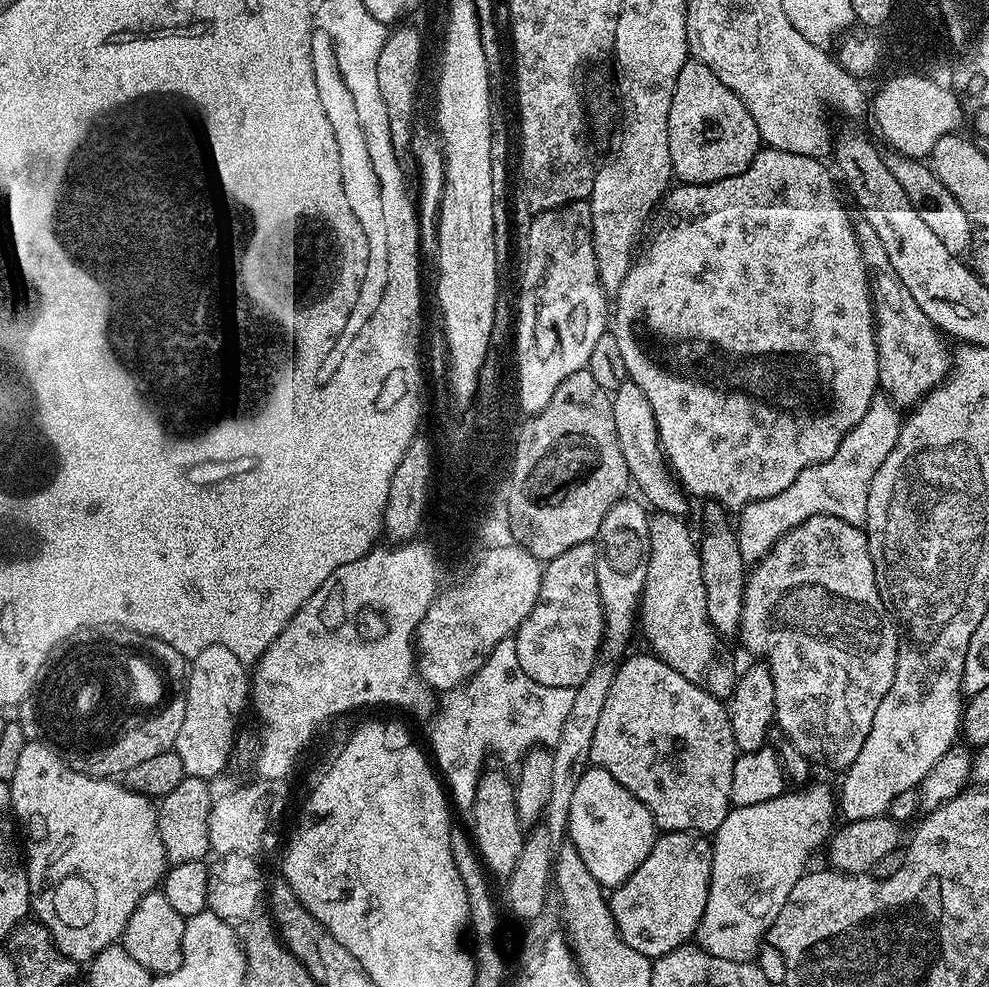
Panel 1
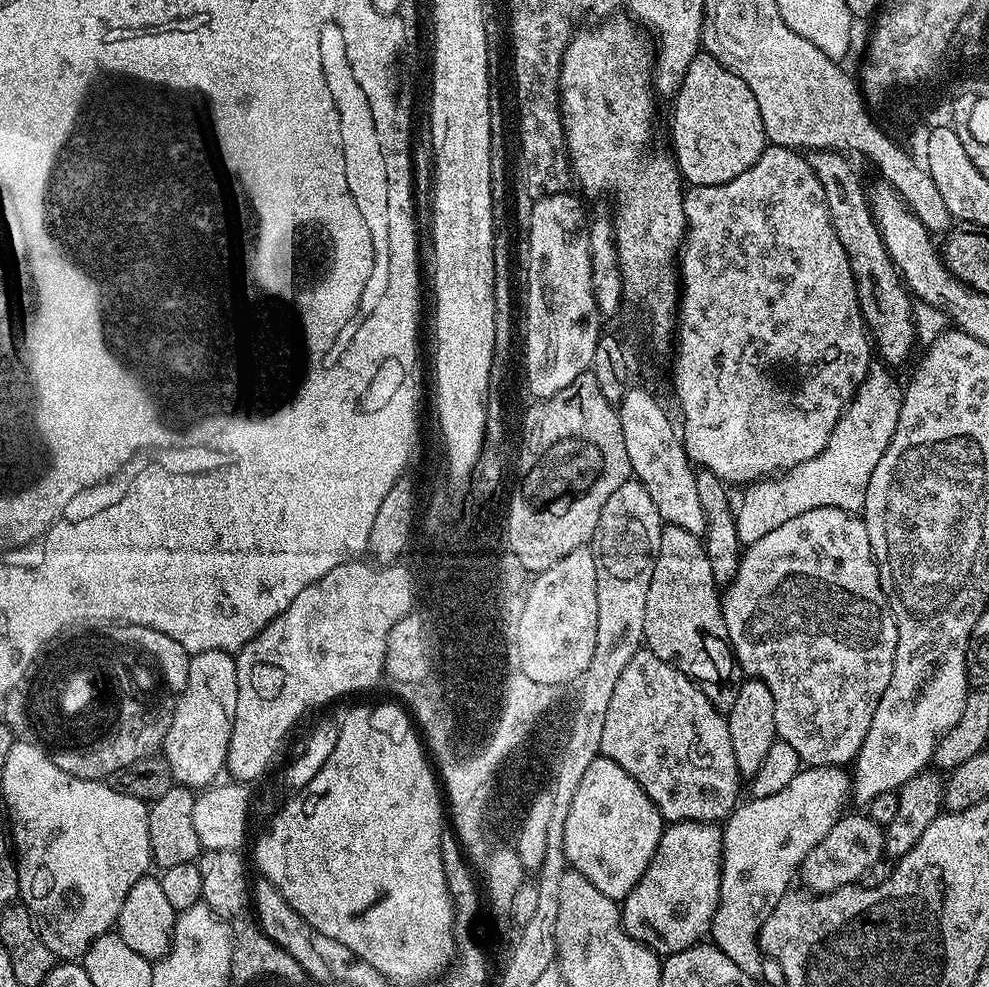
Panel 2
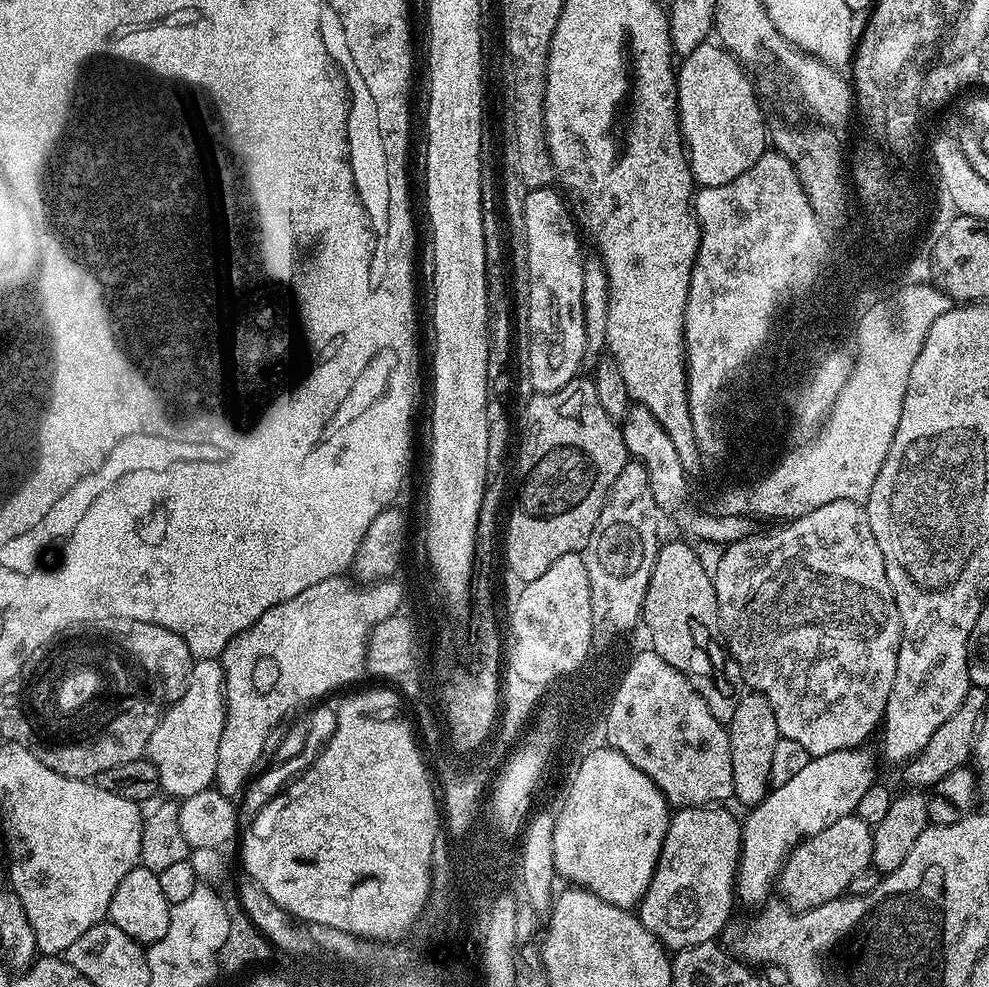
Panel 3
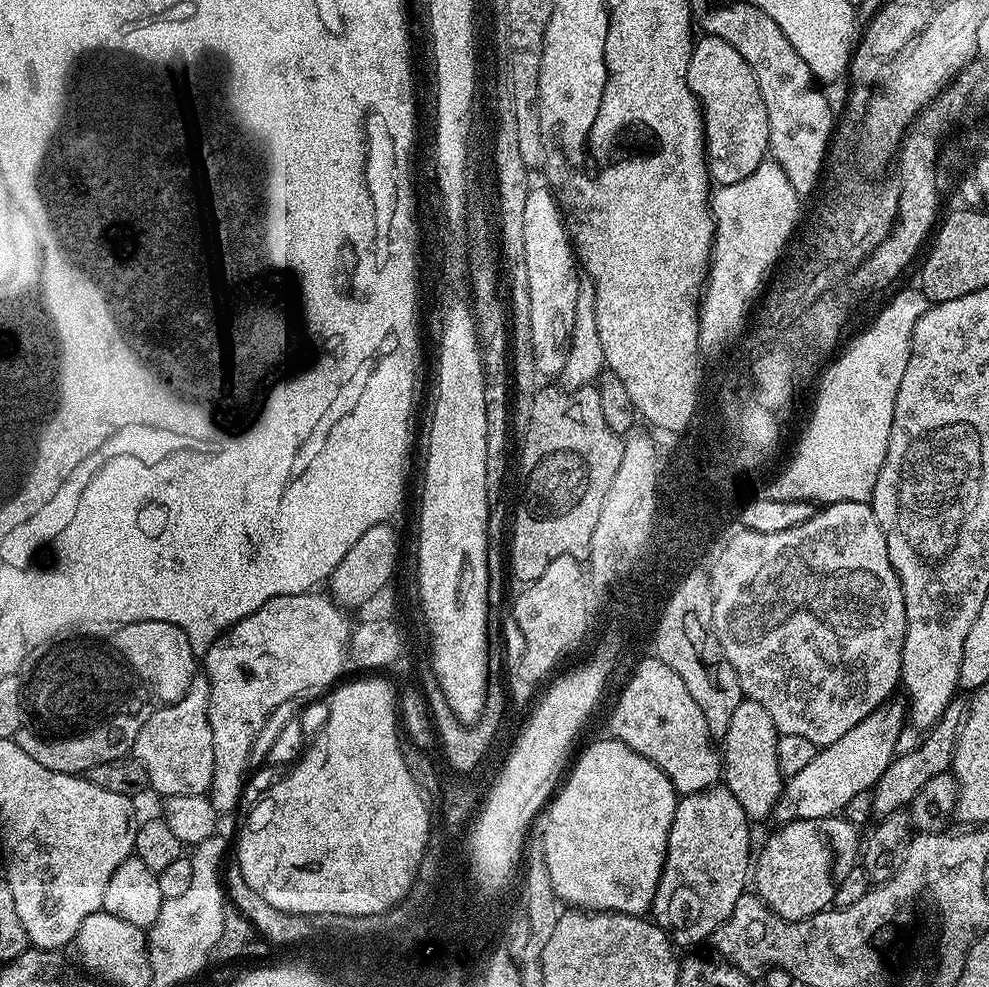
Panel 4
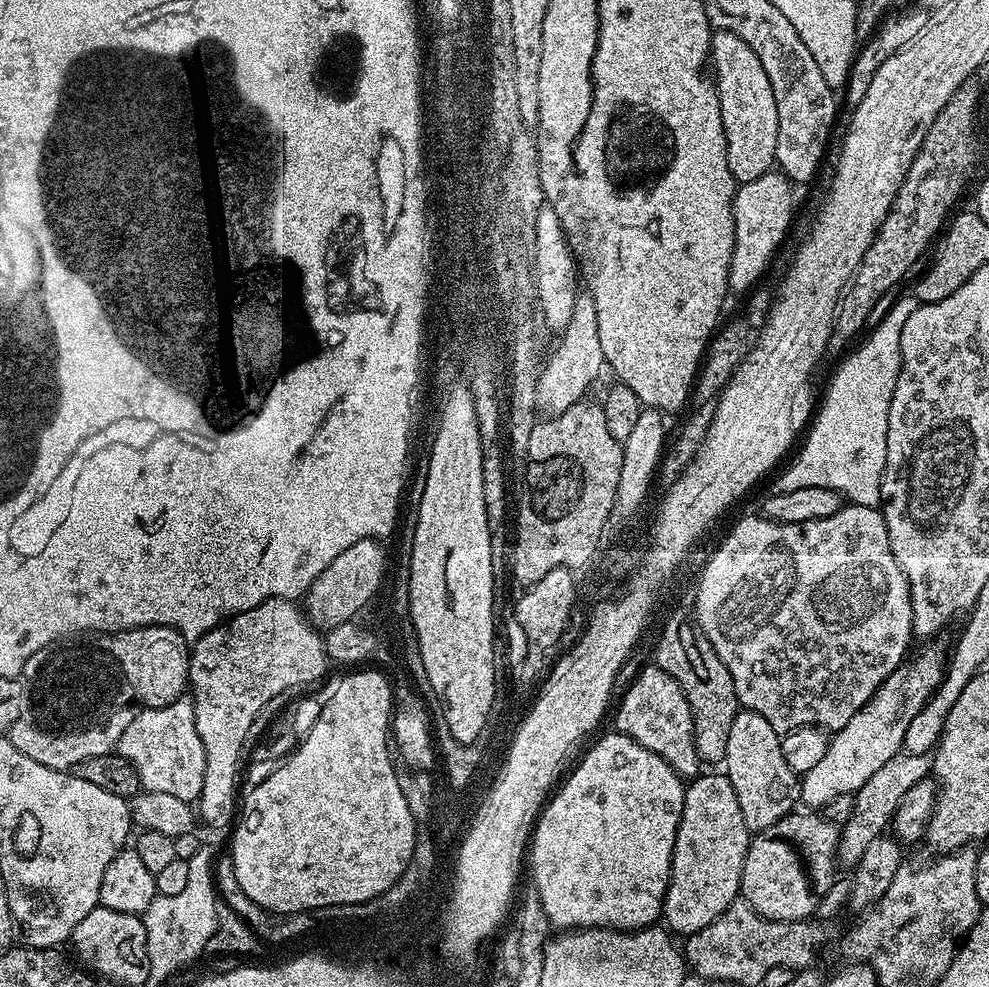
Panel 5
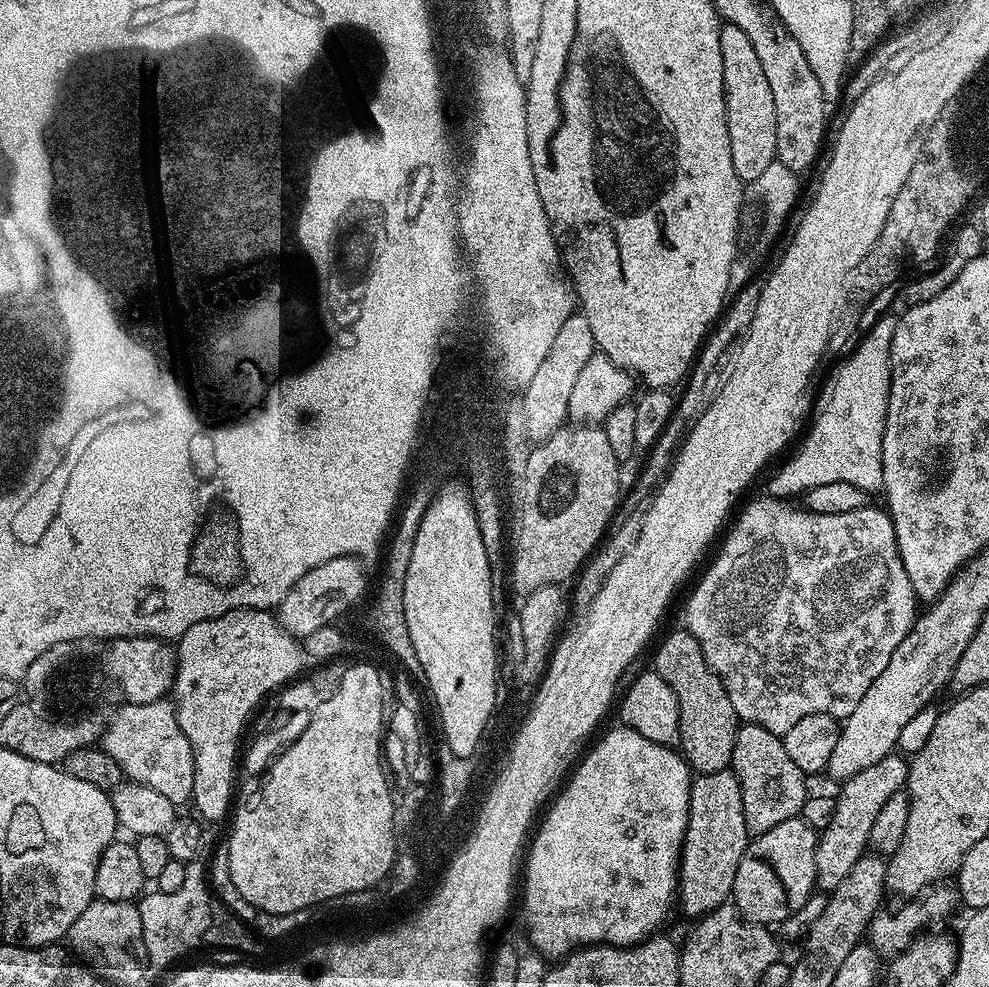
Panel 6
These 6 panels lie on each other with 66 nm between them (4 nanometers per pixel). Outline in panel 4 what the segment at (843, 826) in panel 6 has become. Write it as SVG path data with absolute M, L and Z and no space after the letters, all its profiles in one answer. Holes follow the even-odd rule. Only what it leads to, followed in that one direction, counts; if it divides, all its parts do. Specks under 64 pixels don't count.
M964 698L951 700L940 721L927 729L925 736L928 737L917 748L912 748L909 752L901 751L893 759L886 774L882 774L882 778L876 783L875 788L871 789L871 811L877 817L889 816L890 813L901 811L905 806L911 805L918 790L922 790L922 786L926 786L926 782L930 782L930 778L934 778L934 774L942 774L951 769L956 739L960 737L964 719L967 717L968 700Z

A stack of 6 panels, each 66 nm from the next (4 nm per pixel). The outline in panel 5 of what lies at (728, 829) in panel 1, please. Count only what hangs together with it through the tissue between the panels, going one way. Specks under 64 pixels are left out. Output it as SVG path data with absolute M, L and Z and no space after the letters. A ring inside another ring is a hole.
M924 648L917 656L909 655L905 663L899 664L884 679L882 686L878 686L878 690L869 698L866 706L862 706L862 710L858 710L858 714L854 714L854 718L850 718L850 722L846 722L846 726L835 729L831 733L826 754L822 754L822 759L809 772L803 773L800 780L800 800L808 803L805 805L809 809L820 810L834 798L838 798L842 794L855 794L859 788L866 786L868 779L885 762L890 762L890 758L894 758L901 752L906 738L906 729L910 727L914 714L918 714L918 710L922 710L928 705L928 700L936 692L937 686L944 681L945 671L945 653L943 656L936 648Z

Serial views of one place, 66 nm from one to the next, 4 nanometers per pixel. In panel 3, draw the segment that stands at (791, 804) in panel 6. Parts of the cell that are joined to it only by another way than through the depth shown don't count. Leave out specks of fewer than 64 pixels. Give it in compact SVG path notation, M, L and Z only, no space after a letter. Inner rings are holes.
M745 691L744 697L734 709L734 718L726 722L730 738L730 762L734 766L733 797L744 806L762 802L770 791L770 761L774 758L774 746L782 739L774 710L761 692Z

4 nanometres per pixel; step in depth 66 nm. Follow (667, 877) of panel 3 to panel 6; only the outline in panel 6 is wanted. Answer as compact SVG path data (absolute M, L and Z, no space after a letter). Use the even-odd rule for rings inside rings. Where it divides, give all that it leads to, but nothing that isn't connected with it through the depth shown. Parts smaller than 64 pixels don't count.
M731 770L697 775L692 781L688 825L680 851L678 908L691 918L699 918L725 903L731 897L734 874L738 874L738 862L742 862L749 839L736 775Z

